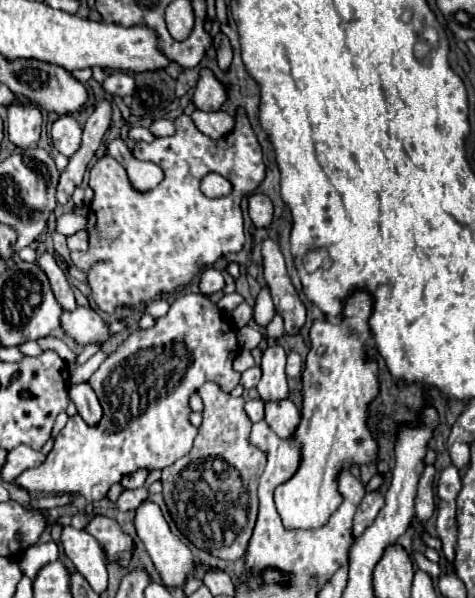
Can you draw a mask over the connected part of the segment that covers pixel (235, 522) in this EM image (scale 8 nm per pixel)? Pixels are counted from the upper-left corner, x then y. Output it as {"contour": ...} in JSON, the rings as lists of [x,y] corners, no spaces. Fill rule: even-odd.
{"contour":[[[204,382],[198,394],[204,402],[204,412],[202,412],[204,422],[198,430],[192,452],[162,470],[164,502],[178,530],[196,548],[210,552],[212,556],[222,560],[240,560],[244,558],[244,550],[248,548],[248,538],[252,536],[252,526],[256,524],[256,514],[258,514],[256,490],[260,474],[264,472],[264,454],[260,454],[260,450],[256,450],[256,446],[252,446],[252,442],[248,440],[252,422],[244,412],[244,398],[234,398],[222,392],[220,386],[214,382]]]}

